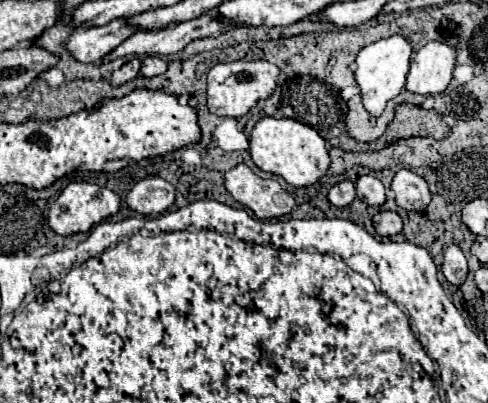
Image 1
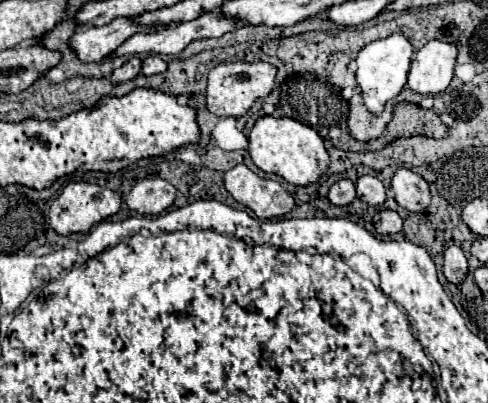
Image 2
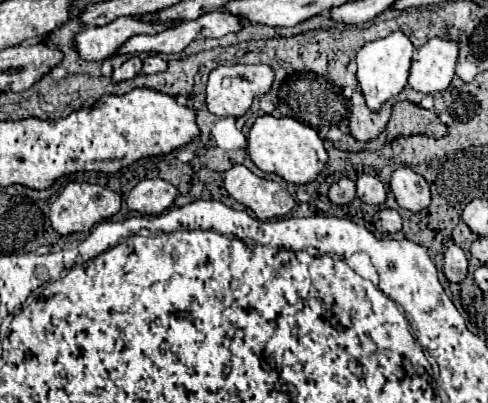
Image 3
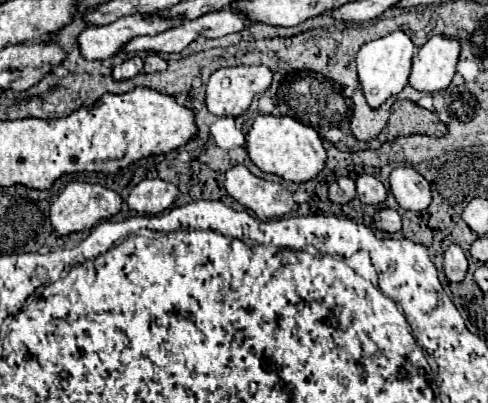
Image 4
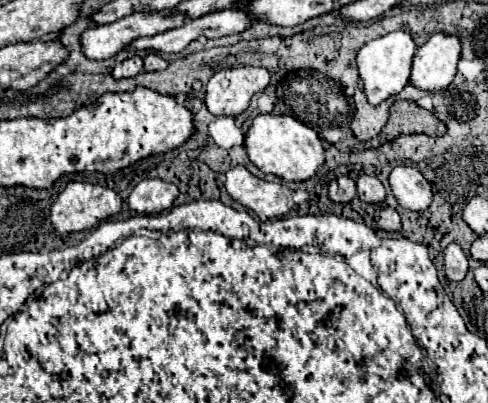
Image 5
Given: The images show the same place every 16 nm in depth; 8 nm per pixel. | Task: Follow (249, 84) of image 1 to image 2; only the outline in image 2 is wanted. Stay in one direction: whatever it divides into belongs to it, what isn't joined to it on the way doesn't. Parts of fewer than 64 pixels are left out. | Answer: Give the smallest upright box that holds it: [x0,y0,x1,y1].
[206,62,276,116]

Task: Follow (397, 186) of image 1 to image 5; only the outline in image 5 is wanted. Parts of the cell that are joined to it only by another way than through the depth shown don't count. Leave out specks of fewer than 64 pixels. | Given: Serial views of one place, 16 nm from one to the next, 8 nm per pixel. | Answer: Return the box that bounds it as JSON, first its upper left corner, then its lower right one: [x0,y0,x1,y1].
[390,166,432,210]

